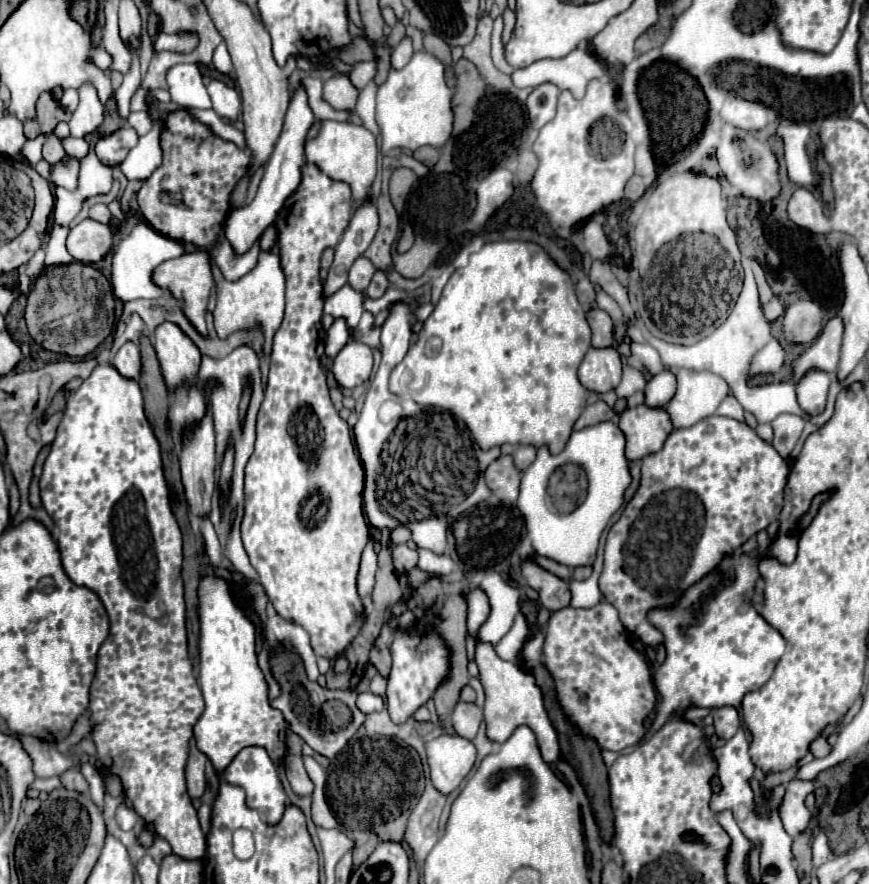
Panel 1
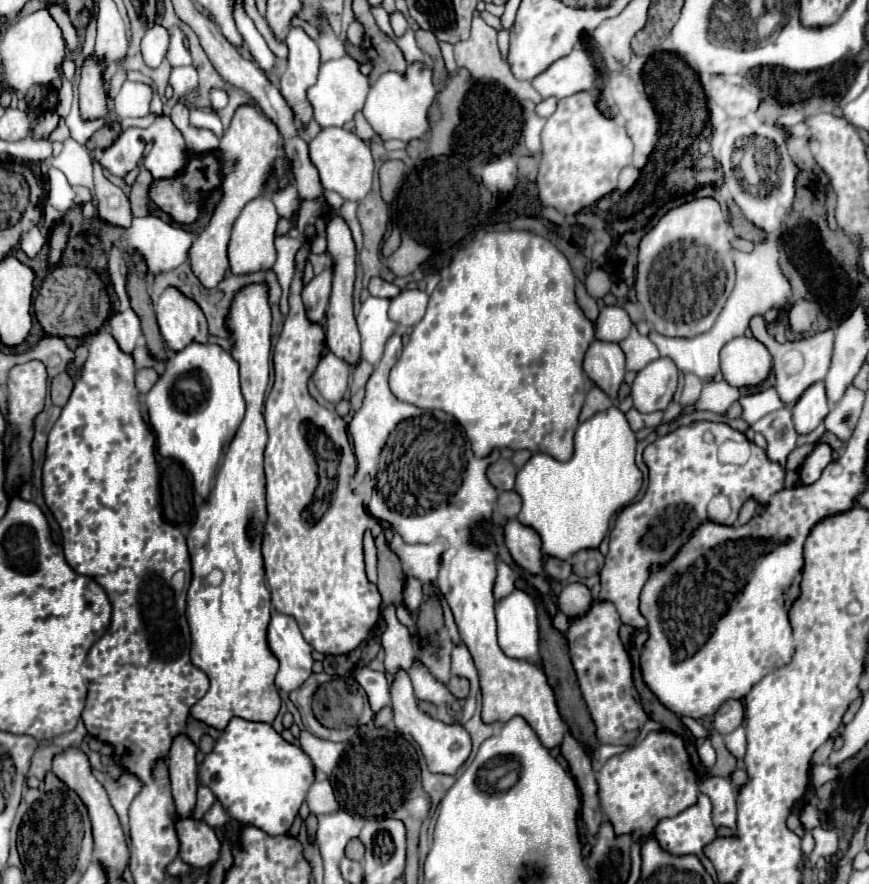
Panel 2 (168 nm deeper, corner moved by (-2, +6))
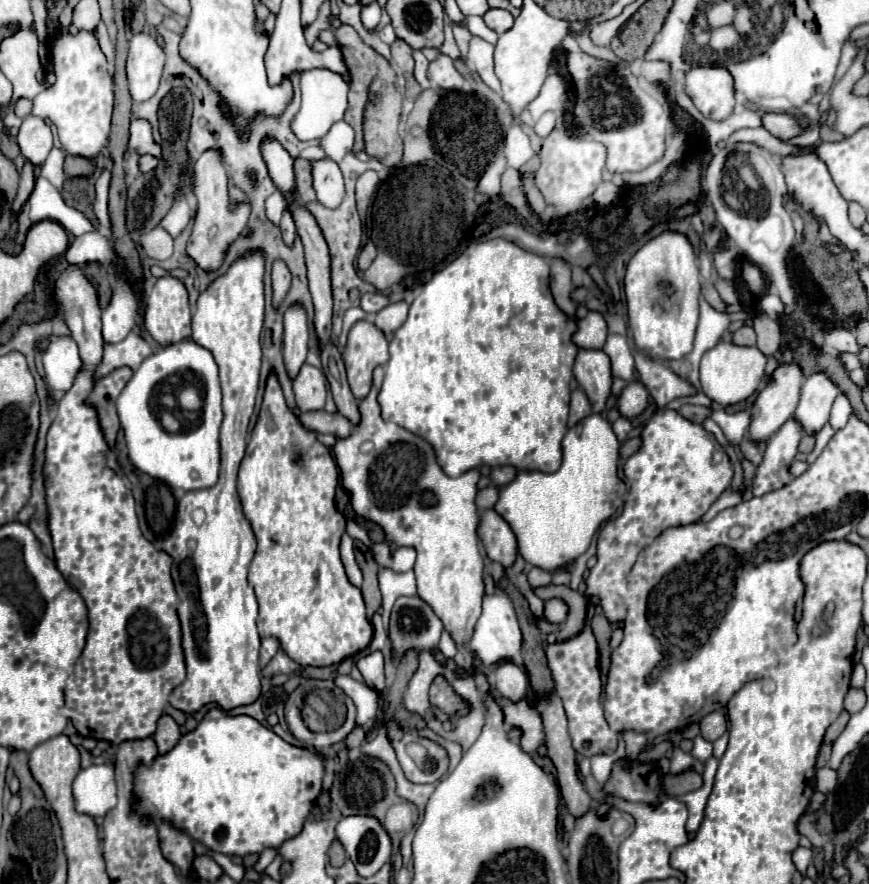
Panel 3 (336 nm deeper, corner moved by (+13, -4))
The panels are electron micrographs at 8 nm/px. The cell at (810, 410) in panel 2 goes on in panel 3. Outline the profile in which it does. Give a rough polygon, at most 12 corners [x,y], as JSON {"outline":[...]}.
{"outline":[[790,417],[770,439],[754,495],[782,489],[794,477],[802,425]]}

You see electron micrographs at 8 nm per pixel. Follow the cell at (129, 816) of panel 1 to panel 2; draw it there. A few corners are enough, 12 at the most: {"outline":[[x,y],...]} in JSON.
{"outline":[[133,773],[107,781],[109,801],[127,825],[127,809],[141,789]]}

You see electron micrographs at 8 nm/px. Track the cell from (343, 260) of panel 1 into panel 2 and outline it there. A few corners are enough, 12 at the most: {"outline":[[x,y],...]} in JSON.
{"outline":[[331,269],[303,287],[307,319],[323,323],[331,295]]}

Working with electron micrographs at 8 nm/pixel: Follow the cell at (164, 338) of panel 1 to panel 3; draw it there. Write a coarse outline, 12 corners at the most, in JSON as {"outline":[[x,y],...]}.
{"outline":[[160,277],[144,327],[160,347],[192,335],[180,279]]}

